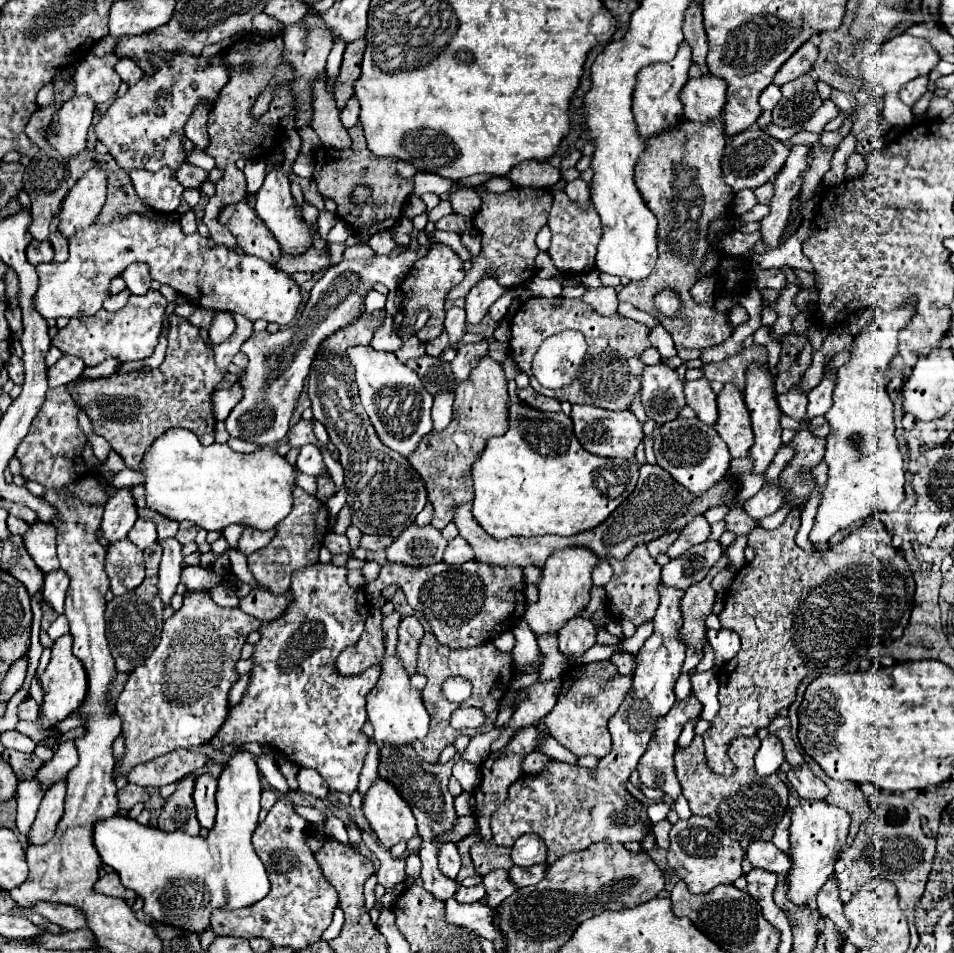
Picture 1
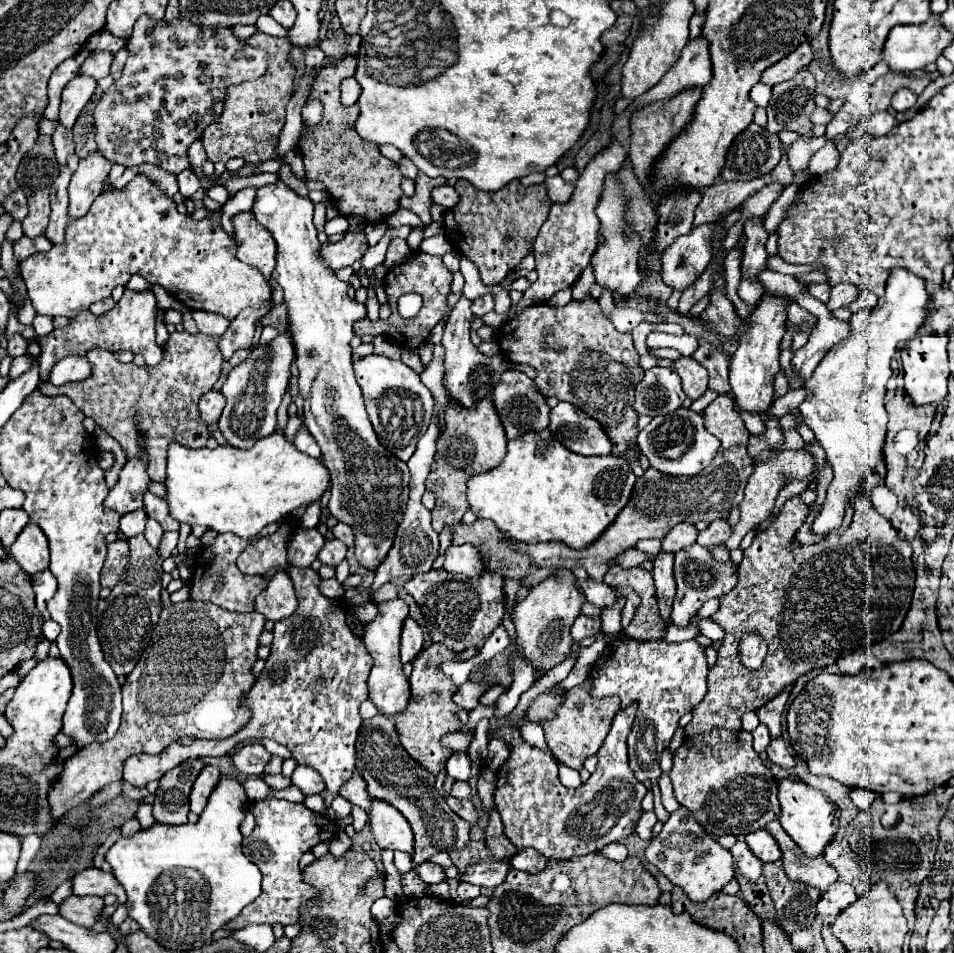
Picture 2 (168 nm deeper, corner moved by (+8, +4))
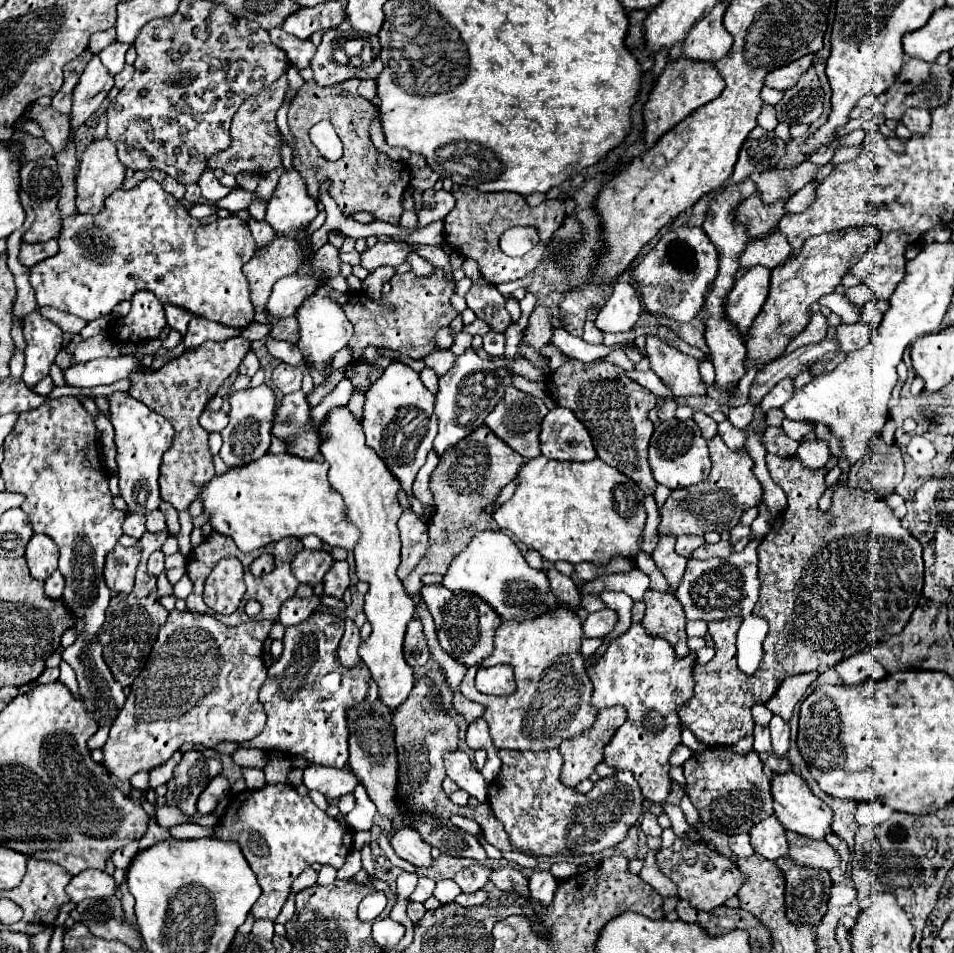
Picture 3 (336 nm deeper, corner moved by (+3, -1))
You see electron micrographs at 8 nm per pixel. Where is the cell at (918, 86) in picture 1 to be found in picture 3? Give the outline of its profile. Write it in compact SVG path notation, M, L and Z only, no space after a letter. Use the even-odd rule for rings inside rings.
M907 109L905 111L905 117L903 117L903 123L907 125L907 129L911 133L919 133L919 135L925 135L927 129L929 129L929 123L931 123L931 115L927 109Z

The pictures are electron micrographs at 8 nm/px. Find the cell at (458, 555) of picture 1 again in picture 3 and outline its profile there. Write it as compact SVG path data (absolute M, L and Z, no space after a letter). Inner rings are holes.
M503 531L477 533L463 549L463 553L449 565L449 571L443 577L443 585L451 591L471 591L483 597L501 615L503 621L531 619L545 613L547 609L563 605L551 595L547 575L529 567L511 537L507 537Z

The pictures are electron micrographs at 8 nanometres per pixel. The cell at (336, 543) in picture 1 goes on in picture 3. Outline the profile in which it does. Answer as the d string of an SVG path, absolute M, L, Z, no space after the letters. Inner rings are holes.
M335 561L329 569L329 573L325 575L323 583L325 583L325 595L333 595L333 597L341 599L345 589L349 587L349 563Z

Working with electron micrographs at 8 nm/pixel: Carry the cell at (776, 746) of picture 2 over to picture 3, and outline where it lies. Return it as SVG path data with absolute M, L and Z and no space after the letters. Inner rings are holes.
M773 717L769 723L771 739L773 739L773 753L777 757L785 757L789 751L789 725L781 717Z

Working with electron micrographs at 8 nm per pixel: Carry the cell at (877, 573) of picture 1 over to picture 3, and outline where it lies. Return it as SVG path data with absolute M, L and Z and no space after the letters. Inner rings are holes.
M767 455L767 469L771 473L771 479L785 491L787 495L787 507L785 511L773 521L771 525L771 531L767 533L767 537L761 541L761 545L757 547L757 555L759 555L759 581L761 581L761 593L759 593L759 601L753 609L753 615L755 617L763 617L767 623L769 623L769 633L767 633L767 639L765 639L765 659L757 671L757 675L743 675L739 669L737 669L737 647L735 647L735 641L737 641L737 631L741 627L741 617L729 617L729 619L721 619L721 621L709 621L709 635L713 637L715 641L715 657L705 663L705 665L699 665L693 669L693 675L697 679L697 685L695 685L695 695L693 699L687 703L685 709L681 709L681 721L683 725L687 725L693 735L697 737L697 741L705 743L705 745L733 745L737 743L739 739L747 737L753 733L753 721L751 721L751 707L757 705L757 703L767 703L769 697L773 697L773 693L777 693L781 681L785 681L785 677L791 677L791 675L801 675L801 673L811 673L811 671L821 671L825 667L833 667L835 663L839 663L841 659L847 659L859 651L869 651L873 649L875 645L879 645L881 641L887 641L891 635L895 633L901 633L901 629L907 625L909 617L913 615L913 609L917 607L919 599L921 599L921 589L923 589L923 559L921 559L921 543L901 525L901 521L897 517L893 517L893 511L885 505L883 499L867 493L867 491L861 491L861 489L849 489L847 485L839 485L833 493L833 505L827 513L821 513L817 509L817 501L821 497L821 493L825 491L825 473L827 469L817 469L817 471L811 471L811 469L805 469L801 465L801 461L797 461L797 457L777 457L777 455Z

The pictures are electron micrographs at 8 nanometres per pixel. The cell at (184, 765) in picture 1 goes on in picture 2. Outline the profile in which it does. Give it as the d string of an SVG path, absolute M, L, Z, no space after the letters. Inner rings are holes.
M288 568L288 574L294 582L294 590L298 596L298 610L274 624L274 642L272 652L266 660L266 668L258 676L256 684L246 696L246 704L252 710L252 720L248 726L244 726L236 736L230 736L226 740L194 740L190 744L170 744L164 752L152 756L152 754L136 754L126 760L124 764L124 780L134 786L146 786L152 780L160 780L170 768L178 766L182 760L188 758L206 758L206 756L224 756L232 752L238 744L246 740L262 740L272 738L292 750L298 764L312 764L316 768L324 782L326 790L332 794L338 794L340 786L348 782L354 774L356 764L356 750L354 742L362 724L360 718L360 704L368 698L368 676L372 668L372 656L364 648L364 642L356 638L346 622L344 608L338 600L328 600L318 592L320 576L312 568Z

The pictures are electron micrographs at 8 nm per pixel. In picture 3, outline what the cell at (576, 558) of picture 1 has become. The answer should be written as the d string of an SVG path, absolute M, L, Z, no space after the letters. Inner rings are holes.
M557 607L533 621L509 621L501 623L495 633L495 651L481 661L479 667L467 671L461 693L469 701L485 705L483 719L489 725L493 745L497 749L519 751L543 751L559 747L561 741L589 729L597 711L591 707L593 685L585 673L585 661L581 657L581 617L569 607ZM507 663L515 669L517 691L507 697L485 695L475 687L475 673L481 667Z

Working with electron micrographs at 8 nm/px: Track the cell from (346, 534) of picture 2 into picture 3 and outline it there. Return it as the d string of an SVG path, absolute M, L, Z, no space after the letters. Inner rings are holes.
M265 453L265 457L259 457L241 469L227 469L223 475L213 475L199 493L203 513L209 515L211 527L221 535L231 537L243 553L283 537L301 539L309 533L331 547L351 551L359 539L359 531L345 521L343 499L329 485L327 469L329 465L325 461L305 461L289 453Z

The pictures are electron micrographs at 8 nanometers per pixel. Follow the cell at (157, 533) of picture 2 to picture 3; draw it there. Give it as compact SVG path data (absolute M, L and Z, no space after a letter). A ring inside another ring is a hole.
M159 509L147 515L147 531L149 533L161 533L165 529L167 529L165 527L165 517L163 517L163 513Z

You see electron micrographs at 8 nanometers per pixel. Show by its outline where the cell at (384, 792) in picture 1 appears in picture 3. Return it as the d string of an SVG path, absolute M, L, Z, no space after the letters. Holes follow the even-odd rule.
M399 827L393 831L391 835L391 847L395 849L395 853L417 865L417 867L431 867L433 859L431 859L431 847L417 835L415 829L411 827Z

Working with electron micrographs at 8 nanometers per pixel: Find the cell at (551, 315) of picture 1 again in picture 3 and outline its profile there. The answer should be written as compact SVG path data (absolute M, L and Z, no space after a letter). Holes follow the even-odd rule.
M571 357L551 373L547 389L555 403L569 407L587 427L601 461L629 475L643 493L649 495L655 491L655 479L647 463L647 447L653 433L653 423L647 419L647 413L657 405L657 397L649 389L643 389L629 379L621 367L607 363L605 359L597 359L593 361L593 367L585 367L585 363Z

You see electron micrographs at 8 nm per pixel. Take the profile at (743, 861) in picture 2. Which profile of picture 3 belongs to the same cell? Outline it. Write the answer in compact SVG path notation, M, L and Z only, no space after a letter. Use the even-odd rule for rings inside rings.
M739 833L739 835L733 835L729 839L729 845L731 845L731 851L737 855L737 857L751 857L755 851L749 843L749 835L745 833Z

